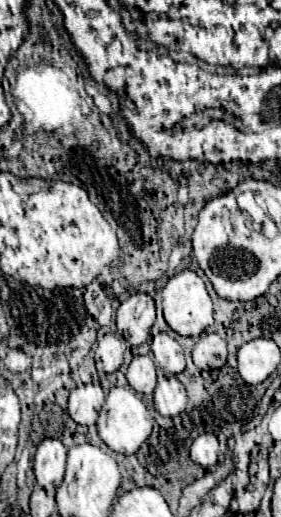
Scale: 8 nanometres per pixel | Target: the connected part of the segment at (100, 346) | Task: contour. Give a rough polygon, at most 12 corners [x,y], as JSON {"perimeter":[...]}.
{"perimeter":[[105,334],[95,350],[97,370],[107,374],[123,364],[125,344]]}

